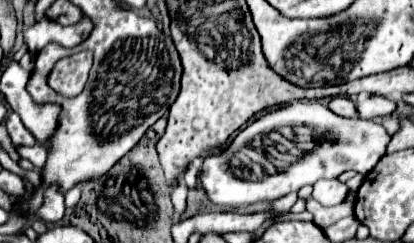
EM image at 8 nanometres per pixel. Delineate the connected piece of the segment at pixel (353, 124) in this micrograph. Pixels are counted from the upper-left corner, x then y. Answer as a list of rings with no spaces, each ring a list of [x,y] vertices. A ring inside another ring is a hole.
[[[294,101],[278,111],[262,115],[258,121],[244,127],[236,135],[232,145],[226,151],[222,151],[220,155],[206,157],[200,181],[202,181],[202,189],[206,189],[208,197],[216,205],[244,207],[244,205],[252,205],[258,201],[272,201],[272,199],[284,197],[292,191],[298,191],[304,185],[314,185],[320,179],[340,177],[344,171],[350,171],[350,169],[366,175],[376,165],[376,161],[386,153],[388,141],[390,141],[390,133],[376,121],[368,121],[368,119],[360,119],[360,117],[354,117],[354,119],[340,117],[340,115],[332,113],[326,107],[326,103],[322,103],[322,101]],[[300,123],[310,125],[312,129],[318,129],[318,135],[324,137],[324,141],[318,147],[314,147],[306,157],[302,157],[298,163],[290,165],[290,169],[286,169],[282,173],[274,173],[274,177],[264,177],[262,181],[242,181],[240,177],[234,177],[234,171],[230,169],[230,157],[234,157],[234,153],[238,149],[242,149],[242,145],[246,145],[246,141],[250,141],[250,137],[254,137],[254,133],[266,133],[266,129],[298,126]]]

